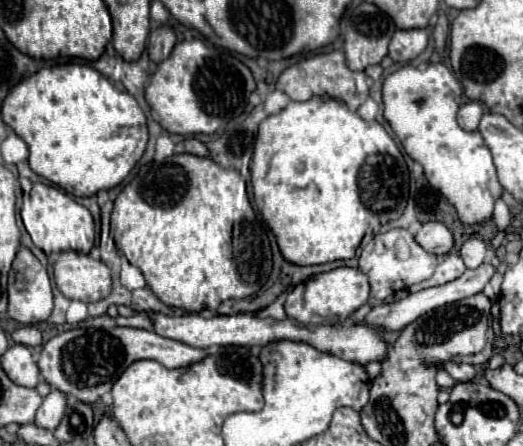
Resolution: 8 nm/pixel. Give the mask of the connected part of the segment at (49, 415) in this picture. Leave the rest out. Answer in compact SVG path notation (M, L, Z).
M54 388L54 390L44 398L42 406L38 408L38 414L36 414L36 418L34 418L34 424L40 426L40 428L46 428L46 430L56 430L58 424L60 424L60 420L64 418L66 406L68 406L66 394Z

